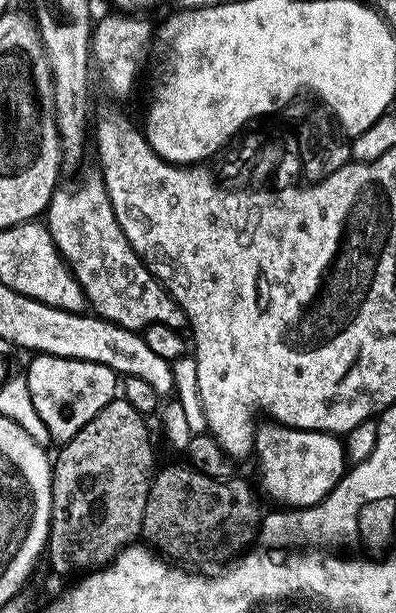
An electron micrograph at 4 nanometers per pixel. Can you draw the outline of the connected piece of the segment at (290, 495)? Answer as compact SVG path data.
M263 421L255 429L254 454L259 455L259 483L262 494L276 499L287 509L320 503L343 478L348 466L345 443L330 431L302 431L274 421Z

